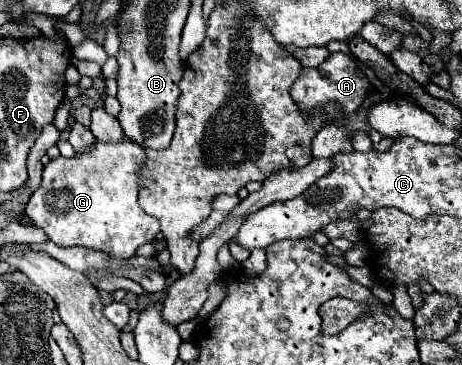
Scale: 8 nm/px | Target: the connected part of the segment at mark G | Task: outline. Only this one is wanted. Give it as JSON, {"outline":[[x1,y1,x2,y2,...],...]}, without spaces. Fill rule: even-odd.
{"outline":[[123,137,117,143,105,143,95,139,93,147,87,149,85,153,77,153,73,157,57,157,51,159,49,165,43,169,43,181,41,187,31,195,25,215,41,227,49,239,61,247,71,247,71,245,81,245,89,249,103,251,115,259,131,259,135,257,135,251,153,241,155,235,159,233,159,221,151,215,147,215,139,207,139,171,143,169,147,155,145,149,131,143,127,137]]}

